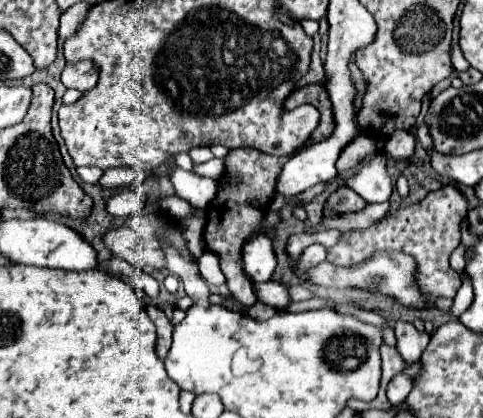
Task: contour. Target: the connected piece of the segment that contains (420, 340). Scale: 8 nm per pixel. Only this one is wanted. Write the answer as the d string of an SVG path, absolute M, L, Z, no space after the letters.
M402 320L394 322L394 332L396 332L396 340L398 340L396 348L402 354L402 358L406 358L408 362L416 362L430 342L430 334L418 332L414 328L414 324L410 324L410 322L402 322Z

